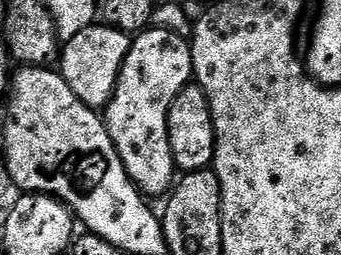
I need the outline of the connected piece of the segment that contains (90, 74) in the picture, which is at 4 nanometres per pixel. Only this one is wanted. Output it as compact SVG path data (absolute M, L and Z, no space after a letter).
M105 24L89 26L84 28L84 32L76 32L76 36L65 39L60 50L60 73L68 88L72 88L78 99L93 110L101 111L110 102L131 41L131 35Z

